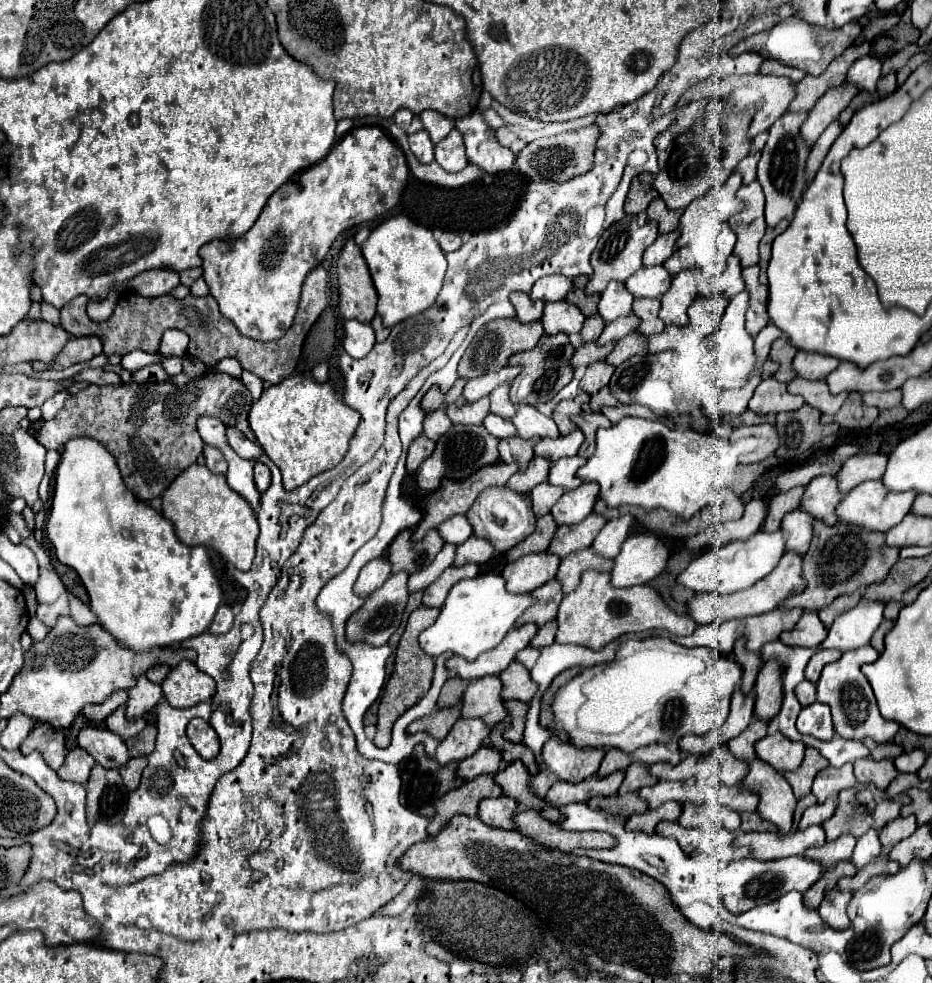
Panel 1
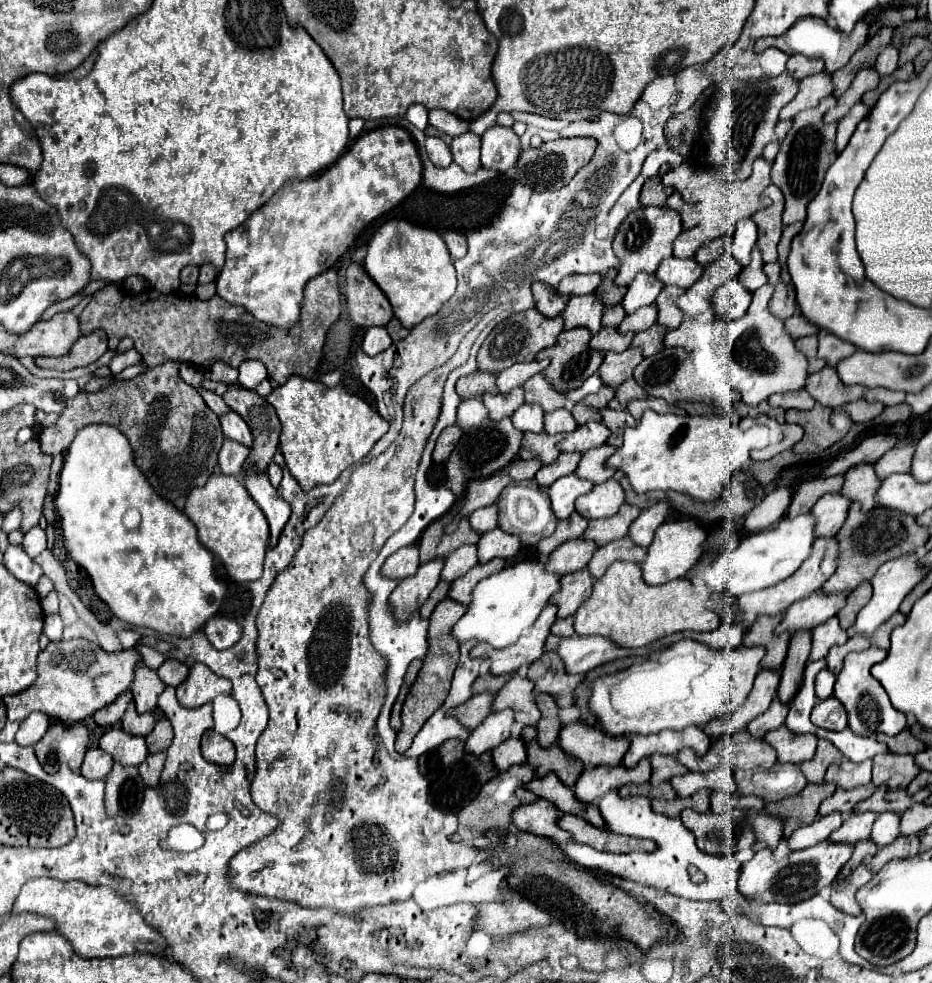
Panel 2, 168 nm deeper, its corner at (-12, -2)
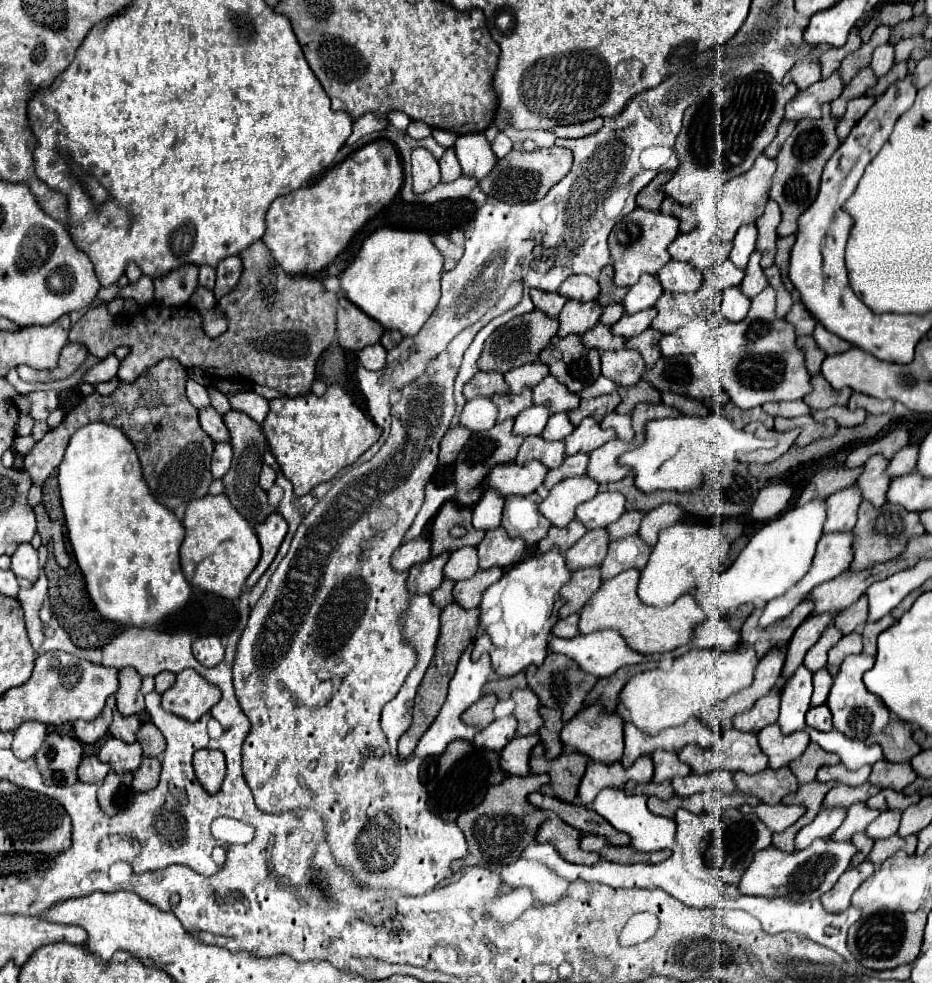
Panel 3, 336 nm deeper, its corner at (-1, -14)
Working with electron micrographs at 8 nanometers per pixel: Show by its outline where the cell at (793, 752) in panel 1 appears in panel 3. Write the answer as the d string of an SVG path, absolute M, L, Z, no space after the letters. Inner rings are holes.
M771 723L759 731L759 745L769 757L769 767L781 769L805 751L805 747L809 745L809 733L795 731L791 735L783 735L779 725Z

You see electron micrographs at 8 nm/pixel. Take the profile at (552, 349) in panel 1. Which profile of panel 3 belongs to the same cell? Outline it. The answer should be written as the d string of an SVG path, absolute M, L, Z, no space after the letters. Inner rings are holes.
M579 335L553 337L553 343L541 351L541 361L545 361L551 375L561 379L573 393L587 389L601 375L599 351L587 349Z

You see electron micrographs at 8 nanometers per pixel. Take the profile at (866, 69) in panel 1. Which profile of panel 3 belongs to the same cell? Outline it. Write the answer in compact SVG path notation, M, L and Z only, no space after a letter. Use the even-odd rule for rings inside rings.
M885 43L885 45L881 45L881 47L875 49L871 67L873 67L873 71L875 71L877 77L883 77L893 67L893 63L895 63L895 59L893 59L895 55L893 53L895 53L893 45L889 45L889 43Z

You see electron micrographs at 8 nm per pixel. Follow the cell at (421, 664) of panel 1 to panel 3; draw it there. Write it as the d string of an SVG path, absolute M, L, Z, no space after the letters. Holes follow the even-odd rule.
M451 603L443 609L441 613L441 635L439 635L439 641L437 641L437 651L435 651L435 657L433 657L433 663L429 665L427 673L425 673L425 679L417 691L417 699L415 699L415 709L413 709L413 725L411 729L399 739L399 757L409 757L421 735L429 729L429 725L435 721L437 713L441 711L445 699L447 699L447 687L449 687L449 681L455 673L455 667L457 667L457 661L461 657L461 653L467 649L467 645L475 639L475 635L479 633L479 609L463 609L461 605L457 603Z

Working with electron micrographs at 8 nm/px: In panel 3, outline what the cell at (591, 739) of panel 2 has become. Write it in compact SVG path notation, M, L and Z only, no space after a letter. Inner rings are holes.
M603 705L585 707L569 723L565 723L561 741L565 747L585 753L589 759L597 759L601 763L619 761L623 755L623 719L619 713L607 713Z

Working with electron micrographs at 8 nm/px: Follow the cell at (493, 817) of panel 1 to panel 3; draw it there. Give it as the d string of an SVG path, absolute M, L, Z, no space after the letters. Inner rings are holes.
M553 817L541 825L541 831L537 835L539 843L551 843L557 847L561 857L569 863L579 863L579 865L595 865L601 863L601 855L597 853L587 853L579 847L581 831L563 823L559 817Z

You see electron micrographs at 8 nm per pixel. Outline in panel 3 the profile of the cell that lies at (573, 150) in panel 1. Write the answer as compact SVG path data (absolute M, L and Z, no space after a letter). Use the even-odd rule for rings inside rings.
M549 147L549 149L537 149L537 151L519 151L511 149L509 155L503 159L497 159L491 173L479 181L479 189L495 199L501 199L505 203L517 203L517 201L537 201L547 195L547 191L563 179L565 173L569 173L569 167L573 163L573 153L563 147Z

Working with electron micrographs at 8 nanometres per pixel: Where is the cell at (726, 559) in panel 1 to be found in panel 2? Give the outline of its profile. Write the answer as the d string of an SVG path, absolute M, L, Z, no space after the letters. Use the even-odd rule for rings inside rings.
M810 513L798 515L796 519L780 519L776 527L760 531L760 535L748 535L736 549L722 553L714 563L710 563L702 579L714 593L726 593L730 597L740 597L750 591L766 589L778 581L790 577L802 561L810 555L814 541L814 519Z

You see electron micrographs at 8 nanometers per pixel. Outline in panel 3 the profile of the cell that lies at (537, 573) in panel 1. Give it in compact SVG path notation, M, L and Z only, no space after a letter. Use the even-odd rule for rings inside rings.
M605 527L587 531L581 541L577 541L571 549L565 551L569 569L577 571L581 567L601 565L607 555L607 549L609 549L609 533Z

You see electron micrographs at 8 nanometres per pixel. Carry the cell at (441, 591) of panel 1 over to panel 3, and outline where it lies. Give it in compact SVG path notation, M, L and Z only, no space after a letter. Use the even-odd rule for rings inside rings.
M491 567L491 569L481 569L481 571L477 571L477 573L475 573L473 577L469 577L469 579L457 581L457 583L455 583L455 589L453 589L455 601L461 603L461 607L465 607L465 609L479 607L483 591L485 591L487 587L491 587L495 581L499 581L501 575L503 575L503 569L501 569L501 567Z

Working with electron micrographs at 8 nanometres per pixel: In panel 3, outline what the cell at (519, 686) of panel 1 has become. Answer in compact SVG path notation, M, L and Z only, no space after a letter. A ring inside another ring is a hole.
M549 653L543 665L531 665L527 669L527 681L529 687L537 693L537 697L541 699L541 705L545 707L553 707L553 709L561 709L563 711L563 721L569 721L571 717L575 717L581 707L583 701L587 697L587 693L593 689L593 685L597 683L597 677L585 673L573 659L569 659L563 653Z

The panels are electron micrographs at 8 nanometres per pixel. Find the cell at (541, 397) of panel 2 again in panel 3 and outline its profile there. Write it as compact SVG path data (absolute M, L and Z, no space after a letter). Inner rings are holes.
M549 375L545 381L541 381L537 387L533 387L533 403L551 407L551 413L559 411L571 411L579 405L579 395L571 393L561 381L557 381L553 375Z

